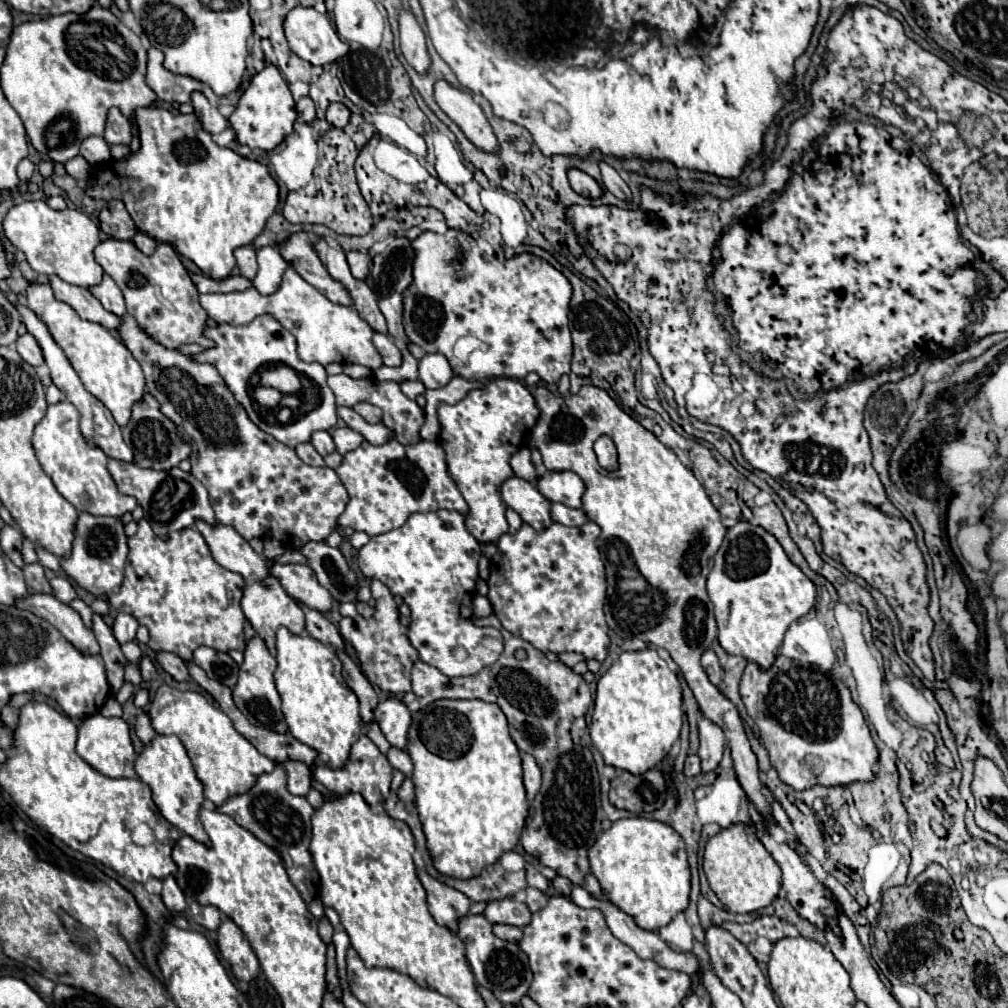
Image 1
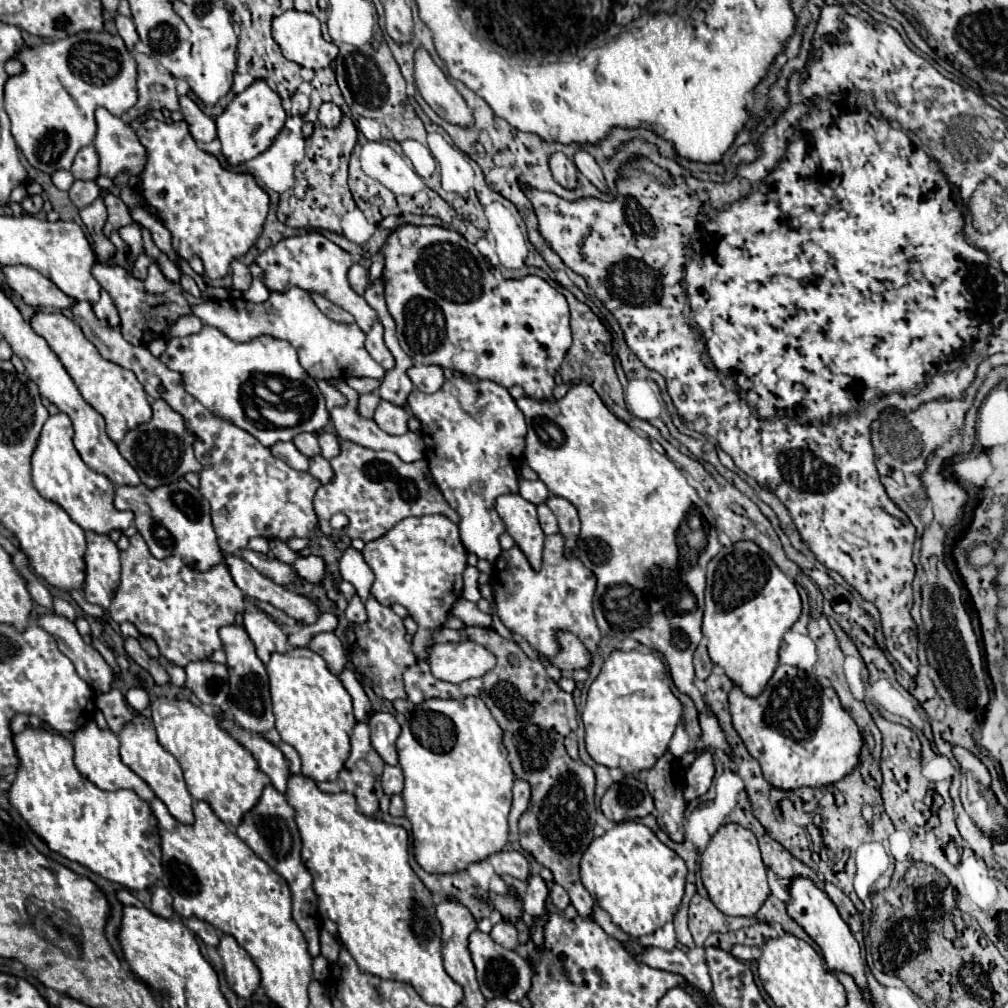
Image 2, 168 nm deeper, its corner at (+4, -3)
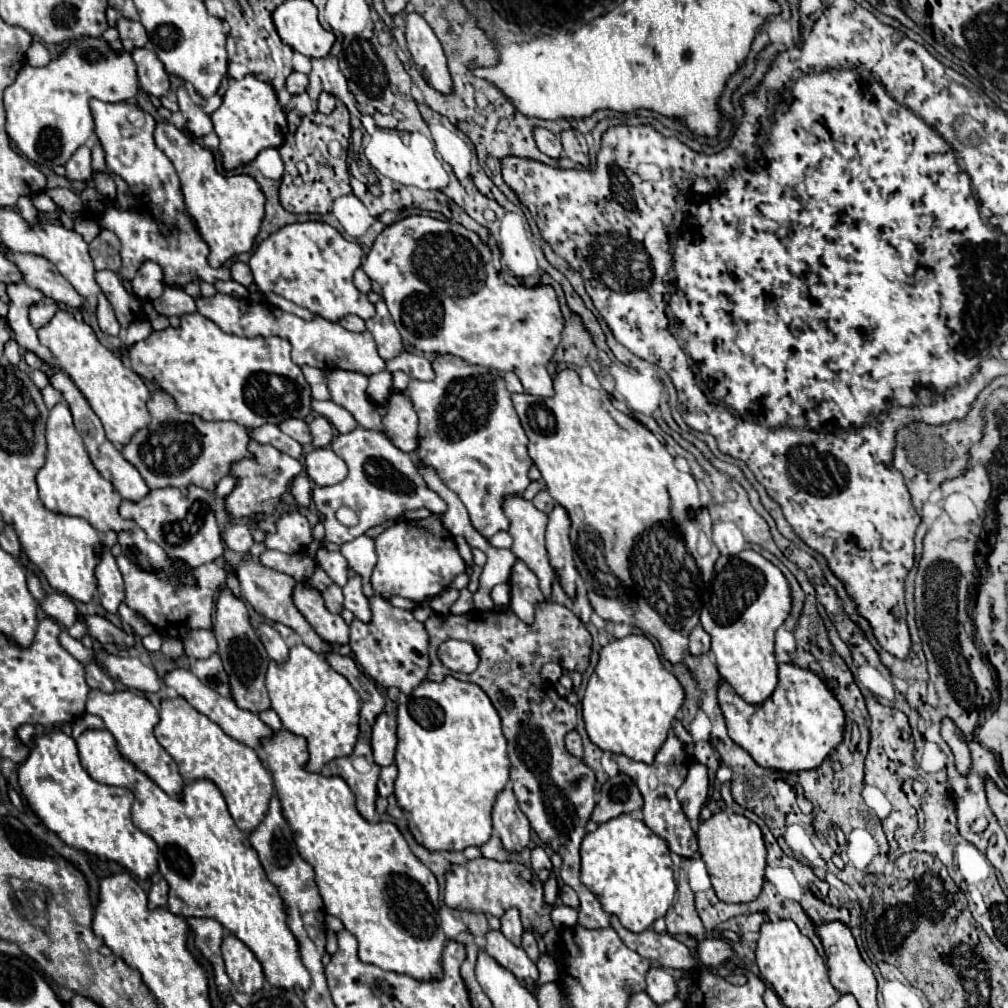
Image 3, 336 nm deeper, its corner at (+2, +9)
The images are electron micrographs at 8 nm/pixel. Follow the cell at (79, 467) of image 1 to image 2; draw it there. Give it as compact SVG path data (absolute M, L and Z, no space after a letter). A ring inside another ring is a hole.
M66 413L50 415L42 427L38 445L32 453L32 481L34 487L40 491L42 497L56 501L84 531L92 529L96 533L110 533L112 529L128 529L132 525L132 511L116 511L114 499L114 485L106 475L92 471L82 457L78 455L76 447L72 445L72 421Z

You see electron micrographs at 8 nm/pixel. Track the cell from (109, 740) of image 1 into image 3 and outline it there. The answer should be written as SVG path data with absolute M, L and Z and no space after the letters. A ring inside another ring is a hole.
M106 729L84 731L76 739L76 745L80 751L82 767L88 771L88 775L92 779L96 779L98 783L104 783L104 785L126 787L134 793L134 801L138 803L138 809L134 809L132 821L140 831L150 835L160 849L160 855L162 855L162 857L158 857L160 873L170 885L168 909L174 915L182 915L182 919L210 917L210 919L216 919L218 923L222 923L232 935L236 935L256 955L256 959L262 965L262 973L270 985L282 987L282 989L296 987L294 991L308 989L310 975L300 961L298 941L294 939L292 931L286 925L286 911L284 911L284 903L278 895L278 889L268 881L268 877L260 865L258 853L254 851L254 847L250 845L246 835L232 823L232 817L226 809L226 801L224 801L220 789L208 779L198 779L192 783L184 783L182 795L178 799L166 795L152 779L148 779L142 771L138 771L130 761L126 761L118 753L116 741L114 741L112 733Z

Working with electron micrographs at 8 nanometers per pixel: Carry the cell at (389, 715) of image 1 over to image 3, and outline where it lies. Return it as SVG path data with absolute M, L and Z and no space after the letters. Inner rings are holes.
M382 713L382 715L378 715L378 719L372 727L374 763L378 767L392 765L394 763L394 749L396 749L396 719Z

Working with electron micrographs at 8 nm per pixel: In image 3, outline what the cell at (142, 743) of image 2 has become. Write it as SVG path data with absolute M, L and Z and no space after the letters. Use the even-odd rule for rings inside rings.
M92 689L88 693L86 711L92 713L92 715L98 715L104 721L104 727L116 739L116 749L120 751L120 755L126 761L130 761L136 769L140 769L144 775L148 775L170 797L178 797L180 795L184 779L180 777L174 759L164 751L164 747L156 741L156 737L152 733L154 727L158 725L160 715L158 715L158 711L154 709L154 705L146 697L140 697L140 695L132 693L132 691L104 693L104 691Z

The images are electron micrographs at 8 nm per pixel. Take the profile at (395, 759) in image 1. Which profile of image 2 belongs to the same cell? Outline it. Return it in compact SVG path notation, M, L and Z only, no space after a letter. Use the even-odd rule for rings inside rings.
M384 765L384 773L382 773L382 787L384 787L384 793L388 795L394 795L394 793L402 793L404 789L404 773L402 769L396 765Z

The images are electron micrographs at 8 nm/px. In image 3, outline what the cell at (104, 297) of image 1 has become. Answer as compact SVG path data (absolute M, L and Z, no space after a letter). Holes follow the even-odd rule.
M102 293L98 295L96 315L98 315L98 325L100 325L102 333L106 333L106 335L120 335L120 323L116 321L112 307L110 307L108 299Z

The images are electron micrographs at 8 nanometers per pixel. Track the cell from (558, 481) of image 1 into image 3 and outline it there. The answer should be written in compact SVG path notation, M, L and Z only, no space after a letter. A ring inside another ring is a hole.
M556 505L548 517L550 521L546 529L546 549L548 549L550 565L556 573L558 583L566 591L566 595L574 599L576 589L578 589L578 571L574 569L572 545L568 539L570 519L566 515L566 509L560 505Z

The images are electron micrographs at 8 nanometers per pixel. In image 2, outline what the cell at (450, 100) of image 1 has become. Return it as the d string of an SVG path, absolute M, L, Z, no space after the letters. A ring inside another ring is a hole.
M416 51L414 79L424 101L448 123L460 127L472 127L472 109L466 105L464 97L446 79L440 67L430 59L428 51Z

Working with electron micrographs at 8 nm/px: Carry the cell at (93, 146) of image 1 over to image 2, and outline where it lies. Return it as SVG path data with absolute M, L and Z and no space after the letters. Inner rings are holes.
M92 145L88 147L82 147L74 159L74 165L72 165L72 175L76 179L84 179L84 181L90 181L90 179L96 179L98 175L98 155L96 155L96 149Z

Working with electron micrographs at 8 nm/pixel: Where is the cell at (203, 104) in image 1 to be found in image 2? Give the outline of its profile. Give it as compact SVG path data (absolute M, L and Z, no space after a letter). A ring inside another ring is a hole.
M188 95L180 97L180 107L184 113L184 121L190 125L190 133L196 141L212 141L216 139L216 123L212 117L208 117Z

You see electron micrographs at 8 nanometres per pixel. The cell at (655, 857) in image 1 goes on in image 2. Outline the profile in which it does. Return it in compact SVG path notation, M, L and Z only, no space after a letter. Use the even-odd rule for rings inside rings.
M622 821L590 843L580 861L580 875L584 887L612 921L632 939L640 939L672 921L682 903L686 865L652 829L636 821Z

